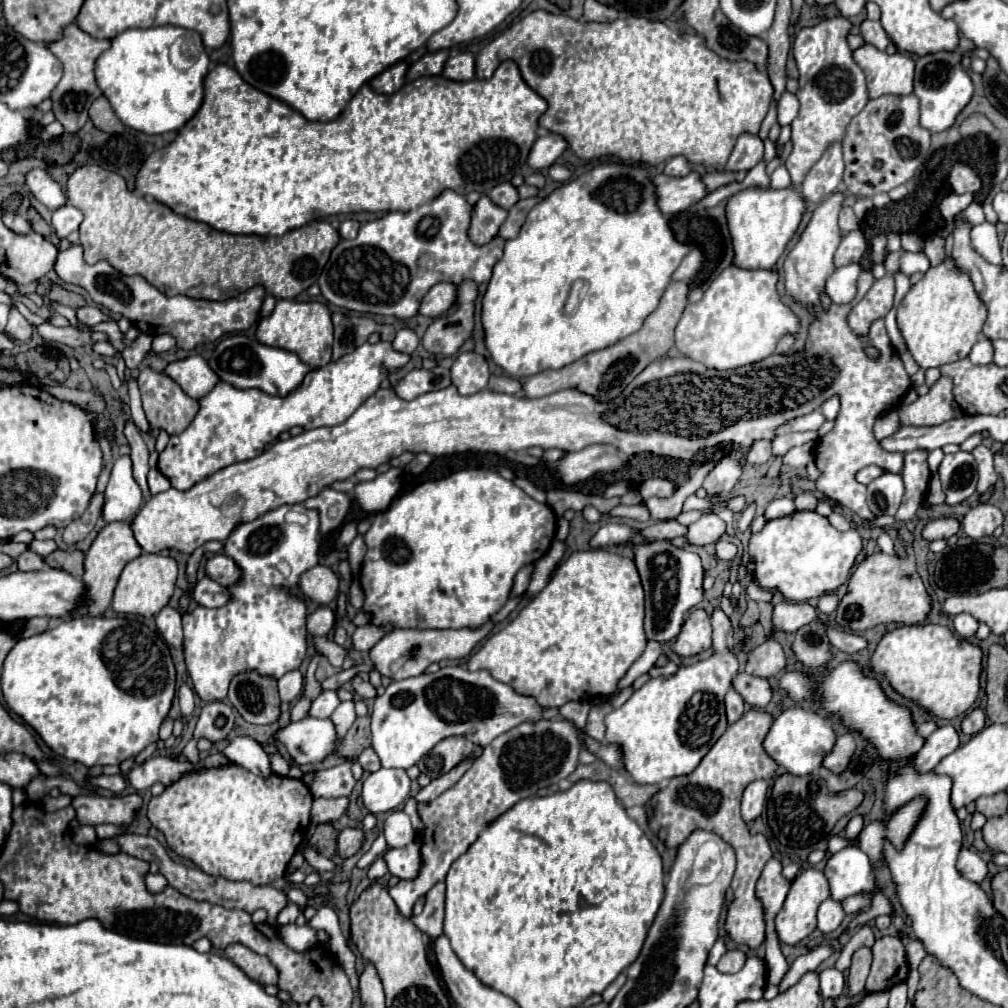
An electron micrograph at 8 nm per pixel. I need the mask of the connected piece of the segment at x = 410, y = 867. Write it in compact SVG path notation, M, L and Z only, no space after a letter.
M420 840L410 842L404 848L394 848L384 854L390 874L402 880L414 880L422 868L422 854L420 854Z

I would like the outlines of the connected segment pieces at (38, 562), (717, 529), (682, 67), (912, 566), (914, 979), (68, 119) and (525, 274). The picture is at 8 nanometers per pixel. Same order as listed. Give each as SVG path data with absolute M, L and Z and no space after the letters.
M26 550L24 554L20 554L20 558L16 560L18 562L18 568L20 570L42 570L44 566L46 566L46 562L44 562L44 558L42 556L38 556L36 552L32 552L32 550Z
M706 514L698 522L690 524L688 528L690 532L686 534L686 538L690 540L690 544L696 546L716 544L726 534L726 522L720 520L716 514Z
M536 10L480 50L476 56L476 78L490 78L506 60L514 60L526 84L548 102L540 126L560 134L582 160L620 156L622 160L656 166L682 154L692 164L722 168L730 158L736 138L742 132L760 130L774 94L768 72L758 70L748 60L730 62L720 58L706 48L702 36L686 34L680 28L642 16L626 16L600 24Z
M876 552L864 558L854 568L848 582L848 592L840 600L840 606L836 608L836 622L844 628L858 632L890 622L920 624L926 620L930 610L932 610L932 598L922 584L914 558L910 556L900 558L896 554L892 556L892 554Z
M916 969L910 970L909 975L905 980L905 983L908 987L908 1000L911 1003L913 1003L914 1001L914 996L917 991L917 985L919 983L919 980L920 980L919 972Z
M70 24L70 28L66 28L66 32L64 32L64 38L54 44L48 44L48 48L64 64L64 76L62 76L58 88L52 92L52 102L54 102L52 110L56 114L56 120L66 128L66 132L78 132L88 120L90 104L98 96L102 96L102 90L96 84L94 68L96 68L96 58L104 50L110 48L110 40L96 40L88 32L80 30L78 24Z
M602 164L602 166L594 166L592 170L584 172L576 180L558 186L552 194L548 194L542 202L538 202L530 210L524 226L520 228L520 234L514 240L506 242L504 256L494 266L492 280L488 284L484 300L482 300L482 326L486 332L486 348L490 350L492 360L498 366L502 366L512 378L528 378L528 376L534 376L534 374L544 372L548 368L552 368L552 370L564 368L594 350L602 350L606 346L612 346L618 340L638 332L642 328L644 320L648 318L648 314L652 314L656 310L666 286L672 280L674 270L680 266L680 262L688 254L688 250L690 248L686 244L676 240L668 220L664 218L664 214L658 208L656 186L654 186L654 180L652 180L652 174L648 168L632 166L632 164L630 166L628 164L622 164L622 166L620 164Z

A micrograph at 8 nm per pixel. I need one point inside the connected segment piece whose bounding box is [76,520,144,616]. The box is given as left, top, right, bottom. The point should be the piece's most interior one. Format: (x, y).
(115, 546)

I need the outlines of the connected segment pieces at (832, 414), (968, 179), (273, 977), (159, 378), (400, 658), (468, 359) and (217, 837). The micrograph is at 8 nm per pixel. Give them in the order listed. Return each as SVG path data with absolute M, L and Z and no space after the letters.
M834 396L834 398L830 398L828 402L824 402L822 406L820 406L820 412L824 414L824 418L826 420L834 420L836 416L838 416L838 410L840 410L840 402L838 402L838 398Z
M958 162L952 166L950 174L948 174L948 182L952 186L954 194L966 194L966 192L978 192L982 188L980 178L974 174L972 168L968 168L966 164Z
M230 944L224 950L224 954L236 966L240 966L250 980L254 980L258 984L276 984L278 982L278 970L272 966L272 962L266 956L260 956L242 944Z
M142 368L140 376L138 376L138 386L140 386L142 406L144 406L150 430L164 430L170 436L174 436L190 426L200 404L198 404L198 400L190 398L168 374L154 372L152 368Z
M488 621L484 626L472 630L472 628L460 628L460 630L392 630L388 634L384 634L380 638L380 642L370 650L370 658L376 666L376 670L390 678L390 680L404 680L404 678L410 678L410 676L420 676L432 662L440 662L440 660L460 660L464 656L468 656L472 652L472 648L487 636L494 628L495 623Z
M462 352L452 368L450 368L450 376L452 376L452 384L458 388L460 394L474 394L486 388L488 378L490 378L490 370L488 370L488 362L482 354L476 352Z
M224 764L216 768L200 768L170 784L164 794L150 800L148 818L164 832L168 846L176 854L192 860L204 872L224 876L228 880L270 884L272 880L284 876L290 858L304 842L304 834L310 824L312 800L310 788L302 780L278 774L270 774L266 778L254 776L238 764Z

